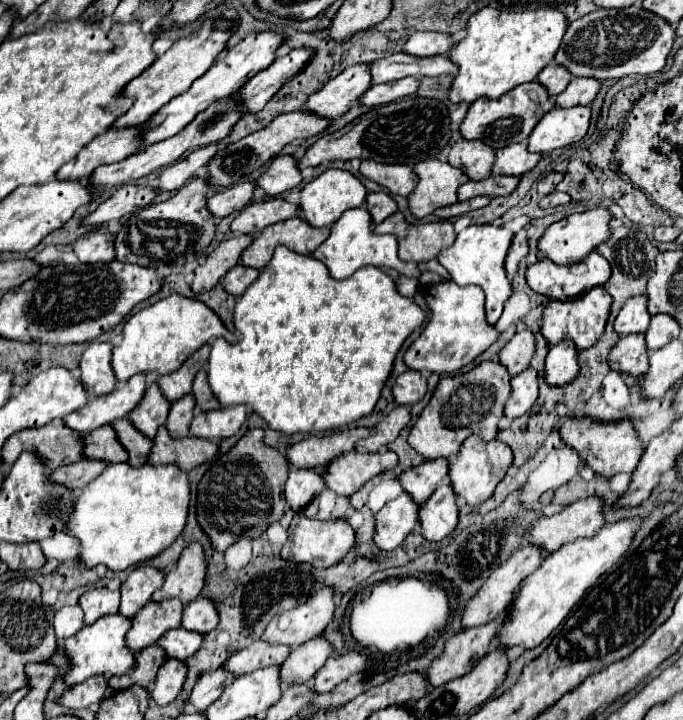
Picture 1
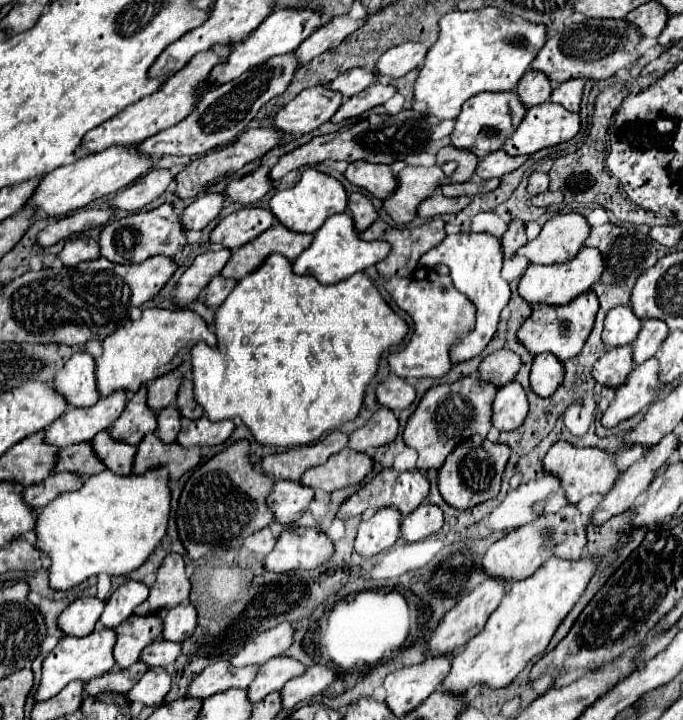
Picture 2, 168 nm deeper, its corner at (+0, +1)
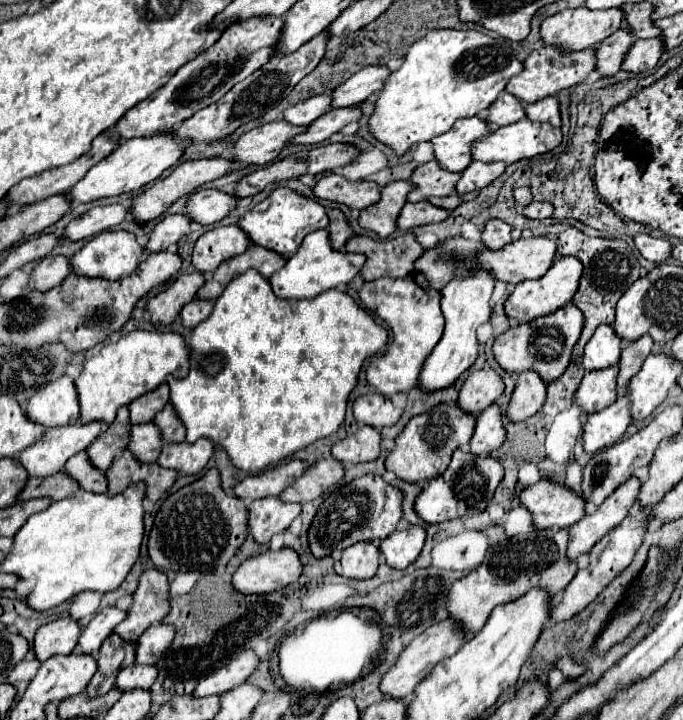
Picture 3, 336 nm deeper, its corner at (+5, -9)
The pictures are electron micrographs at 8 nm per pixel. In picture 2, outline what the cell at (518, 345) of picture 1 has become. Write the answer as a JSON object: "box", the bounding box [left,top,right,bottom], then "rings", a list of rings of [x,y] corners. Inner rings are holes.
{"box":[477,347,521,387],"rings":[[[503,347],[503,349],[487,355],[481,361],[477,377],[485,383],[493,383],[495,387],[503,387],[513,381],[519,367],[521,367],[521,359]]]}

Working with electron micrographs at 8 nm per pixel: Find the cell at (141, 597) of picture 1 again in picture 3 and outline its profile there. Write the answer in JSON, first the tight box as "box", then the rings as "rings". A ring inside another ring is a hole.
{"box":[78,607,126,655],"rings":[[[106,607],[102,609],[82,631],[80,635],[80,641],[78,641],[78,647],[82,653],[90,653],[90,655],[96,655],[98,653],[98,647],[102,645],[102,639],[106,639],[114,627],[118,623],[122,623],[122,619],[126,619],[126,611],[118,609],[118,607]]]}

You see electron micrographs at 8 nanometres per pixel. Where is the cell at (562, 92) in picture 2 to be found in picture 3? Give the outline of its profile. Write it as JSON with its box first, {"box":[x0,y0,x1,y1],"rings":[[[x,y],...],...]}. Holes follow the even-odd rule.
{"box":[526,97,562,127],"rings":[[[546,97],[542,101],[530,103],[526,107],[526,117],[538,123],[550,123],[554,127],[560,127],[562,119],[560,119],[560,101],[558,97]]]}

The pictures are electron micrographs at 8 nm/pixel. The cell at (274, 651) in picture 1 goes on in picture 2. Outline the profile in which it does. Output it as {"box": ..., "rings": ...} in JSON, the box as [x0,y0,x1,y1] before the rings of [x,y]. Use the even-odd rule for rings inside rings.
{"box":[185,661,255,699],"rings":[[[217,661],[209,667],[205,667],[187,687],[185,695],[187,699],[207,699],[215,693],[223,693],[229,689],[245,689],[251,683],[251,677],[255,677],[255,665],[243,667],[243,669],[231,669],[227,661]]]}

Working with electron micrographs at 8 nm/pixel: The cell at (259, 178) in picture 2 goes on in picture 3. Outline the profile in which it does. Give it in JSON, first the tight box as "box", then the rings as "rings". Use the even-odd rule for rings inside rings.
{"box":[186,189,238,225],"rings":[[[220,189],[196,191],[188,199],[186,215],[202,225],[212,225],[222,221],[232,209],[236,209],[236,203],[238,203],[236,195],[224,193]]]}

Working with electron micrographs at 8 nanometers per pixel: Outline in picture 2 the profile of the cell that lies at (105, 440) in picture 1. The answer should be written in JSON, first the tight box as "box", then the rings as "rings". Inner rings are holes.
{"box":[55,443,103,475],"rings":[[[91,443],[87,445],[71,445],[71,449],[59,449],[55,469],[57,471],[71,471],[77,475],[95,475],[103,471],[103,463],[91,453]]]}

